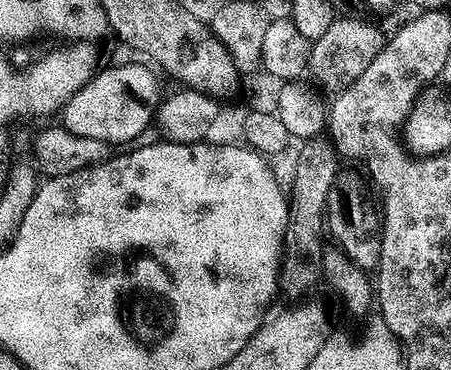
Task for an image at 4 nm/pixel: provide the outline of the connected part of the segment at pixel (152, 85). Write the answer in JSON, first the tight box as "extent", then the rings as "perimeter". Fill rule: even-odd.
{"extent":[60,61,160,147],"perimeter":[[[130,61],[115,69],[99,68],[94,78],[84,83],[84,87],[80,87],[80,91],[76,91],[76,95],[61,110],[60,125],[72,135],[98,139],[110,147],[130,141],[149,130],[158,112],[160,92],[159,74],[149,64],[146,65]]]}

